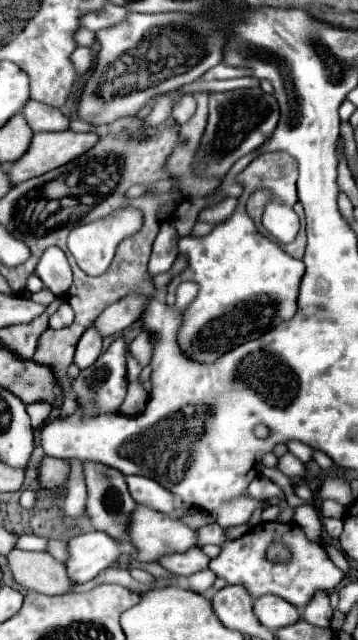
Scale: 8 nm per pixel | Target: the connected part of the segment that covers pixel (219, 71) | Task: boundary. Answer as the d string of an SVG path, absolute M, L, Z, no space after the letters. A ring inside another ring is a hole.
M224 63L212 67L210 71L206 71L202 75L204 81L212 81L212 79L234 79L234 77L248 77L250 71L248 69L236 69L236 67L228 67Z

